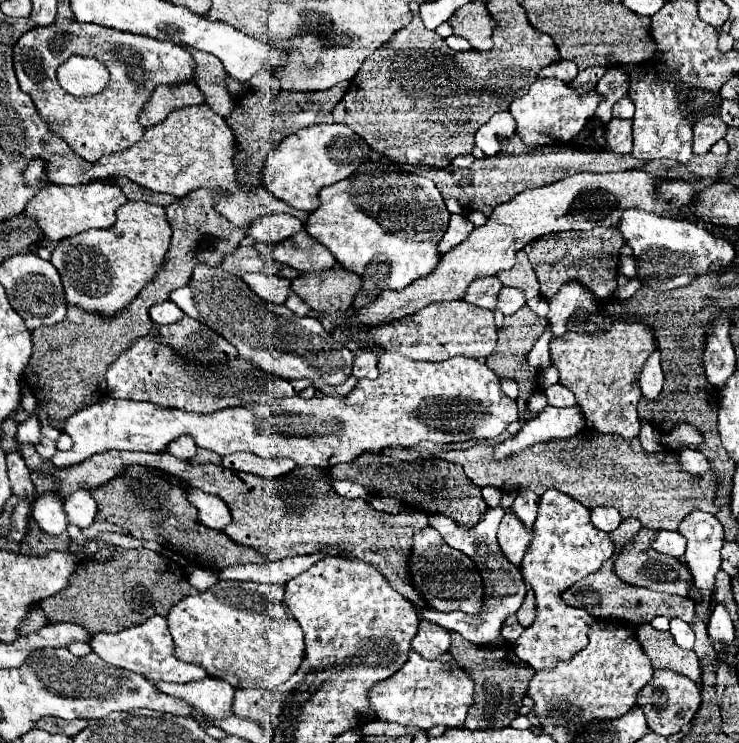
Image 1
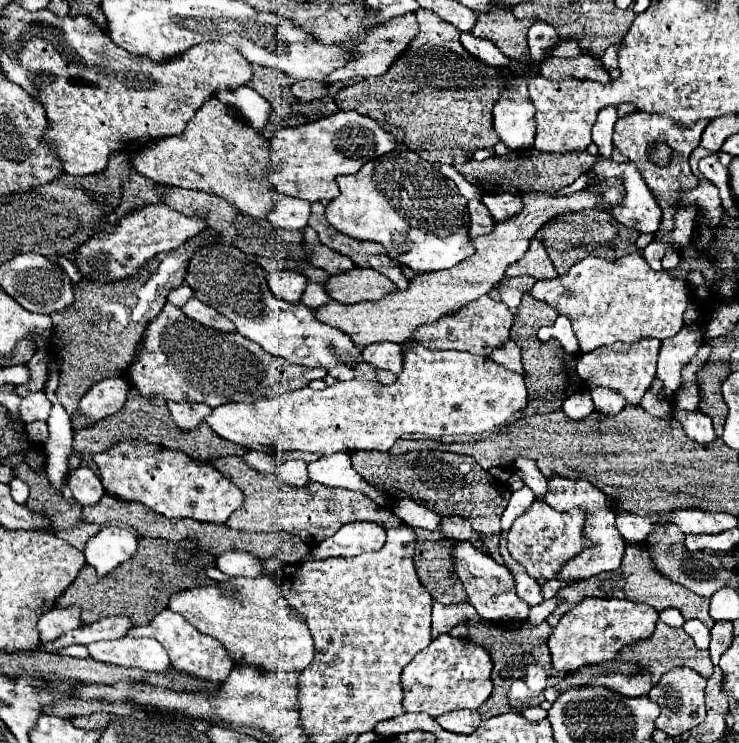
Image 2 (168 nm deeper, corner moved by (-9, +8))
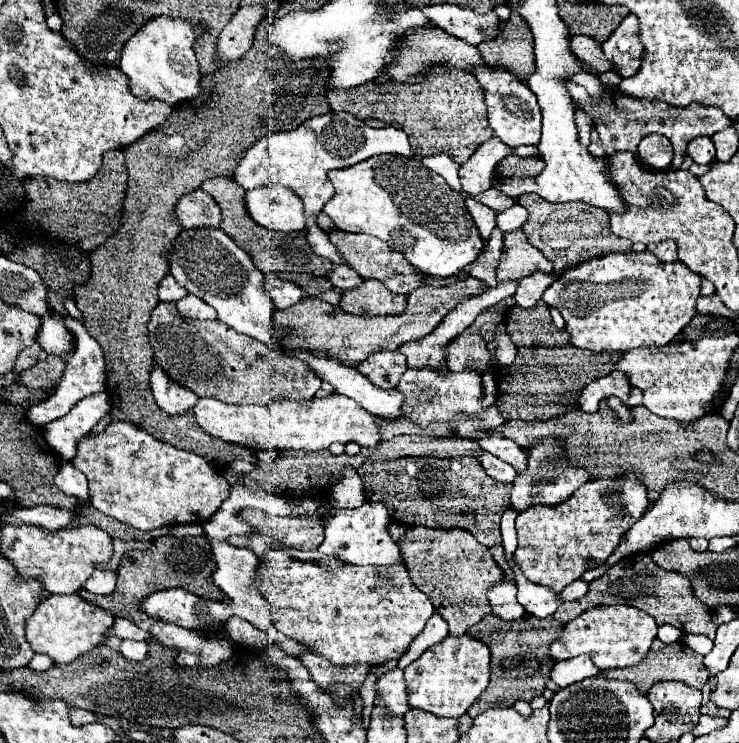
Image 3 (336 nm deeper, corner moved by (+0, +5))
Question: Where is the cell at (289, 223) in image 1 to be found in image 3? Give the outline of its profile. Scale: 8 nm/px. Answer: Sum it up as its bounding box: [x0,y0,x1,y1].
[246,184,306,232]

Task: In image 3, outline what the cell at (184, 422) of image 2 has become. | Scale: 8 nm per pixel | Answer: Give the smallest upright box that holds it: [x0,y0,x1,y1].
[150,364,198,414]

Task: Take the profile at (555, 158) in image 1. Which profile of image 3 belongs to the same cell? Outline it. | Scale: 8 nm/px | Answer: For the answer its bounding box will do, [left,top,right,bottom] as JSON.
[498,156,544,178]

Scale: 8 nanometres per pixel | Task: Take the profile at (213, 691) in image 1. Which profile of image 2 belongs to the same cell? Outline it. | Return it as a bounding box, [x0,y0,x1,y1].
[87,637,169,673]

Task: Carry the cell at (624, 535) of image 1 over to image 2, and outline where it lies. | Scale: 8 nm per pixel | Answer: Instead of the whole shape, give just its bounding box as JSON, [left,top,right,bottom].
[547,543,713,629]

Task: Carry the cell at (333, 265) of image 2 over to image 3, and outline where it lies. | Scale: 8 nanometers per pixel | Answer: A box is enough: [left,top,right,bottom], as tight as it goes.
[328,266,364,290]

